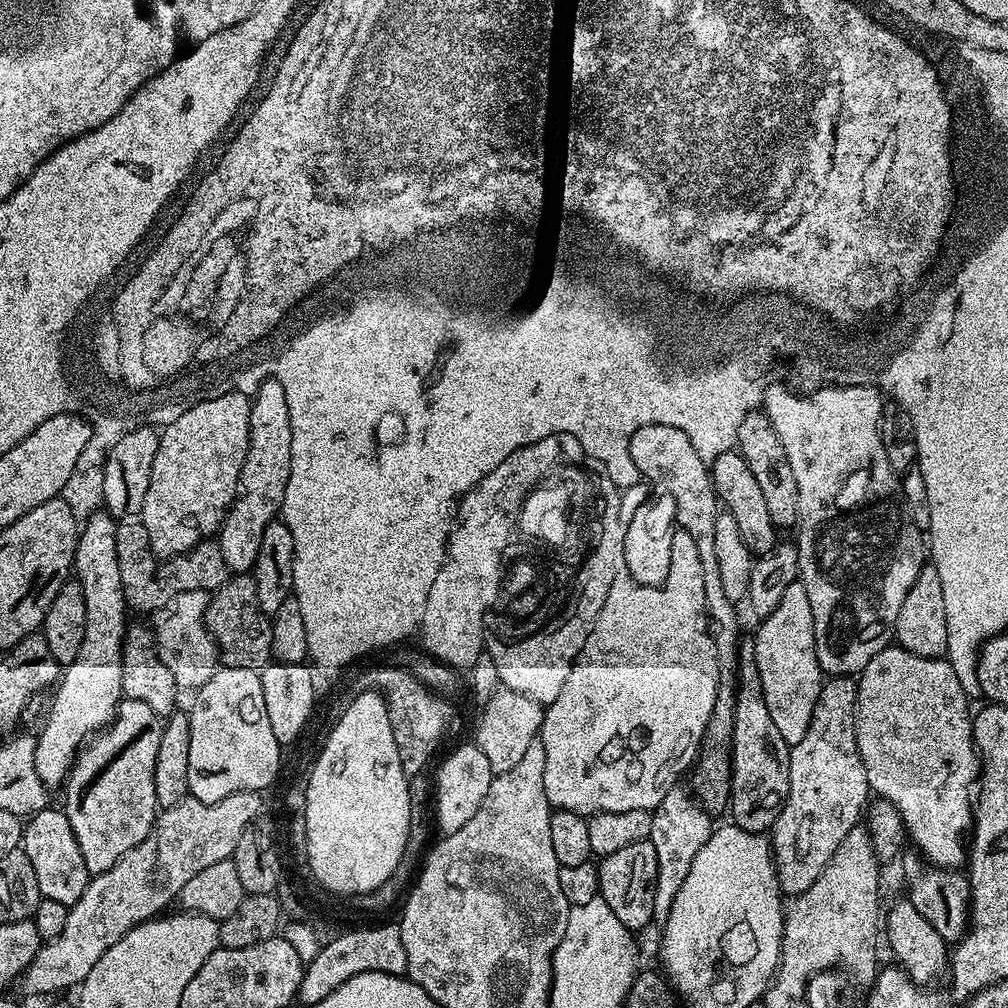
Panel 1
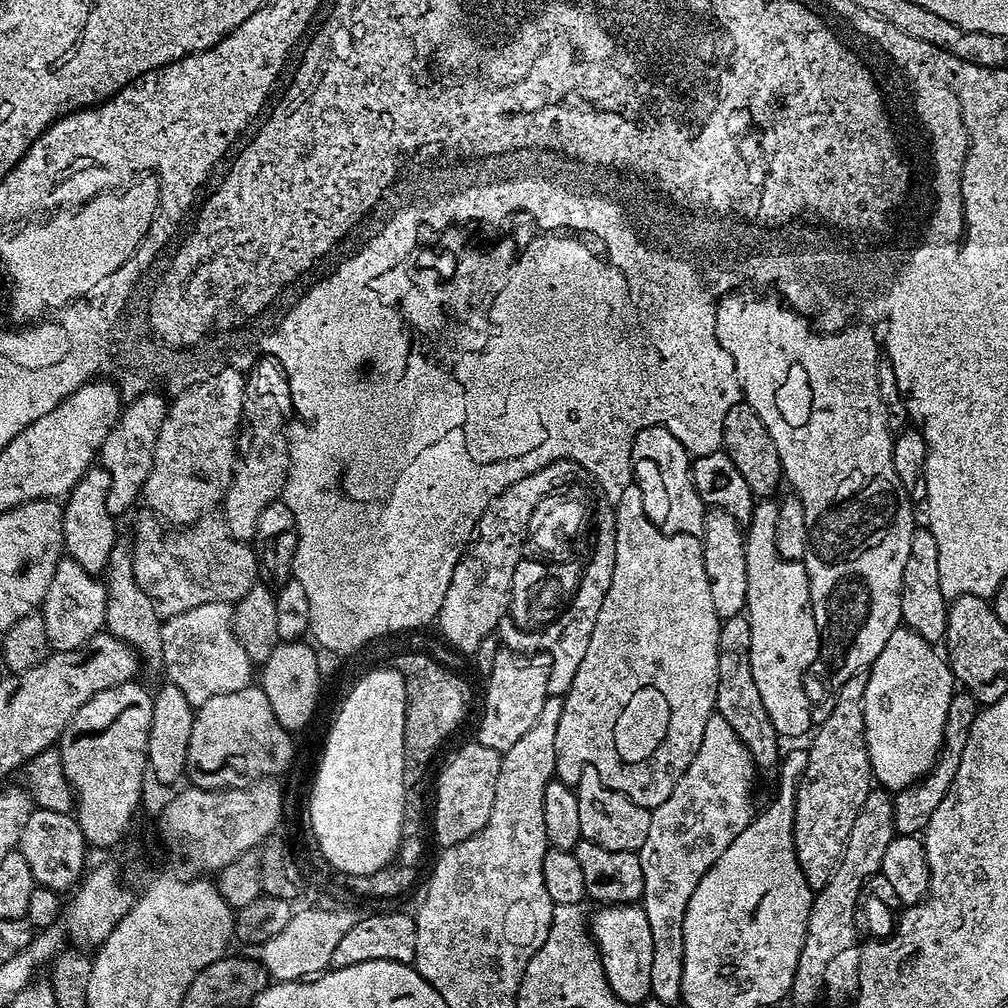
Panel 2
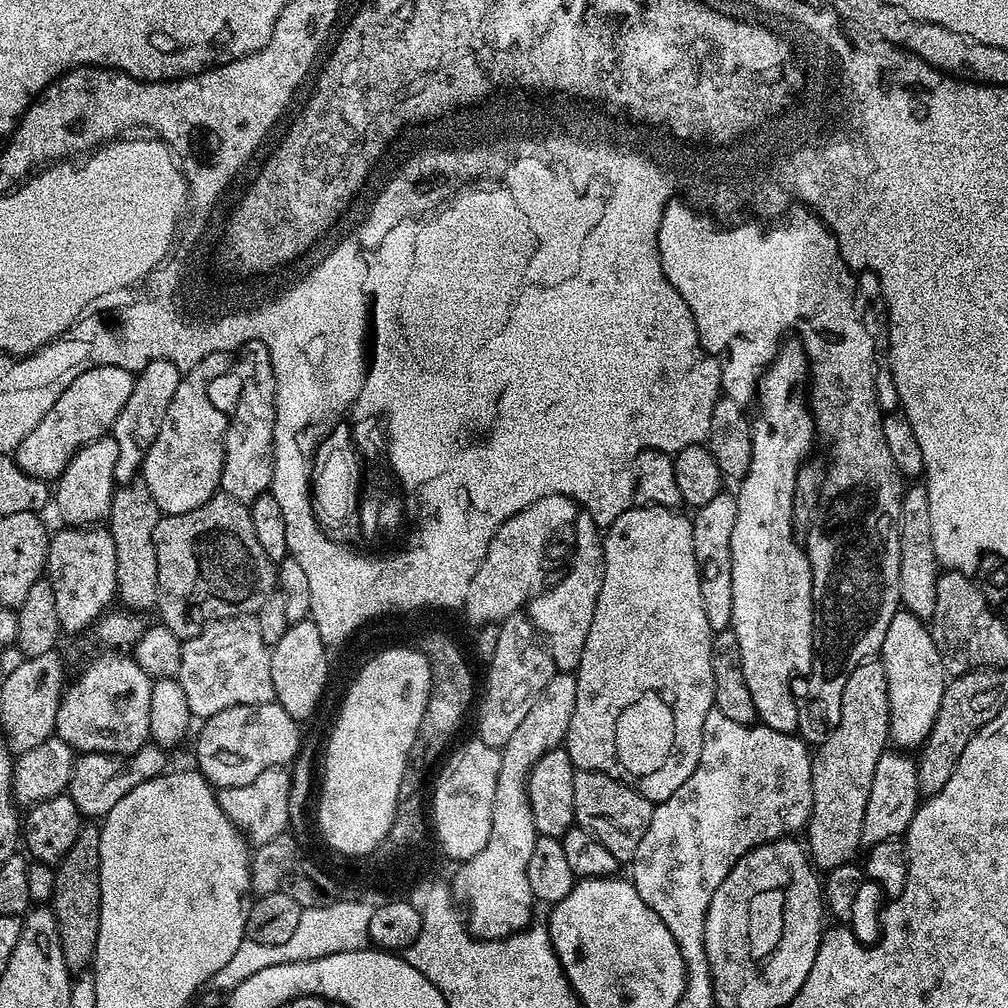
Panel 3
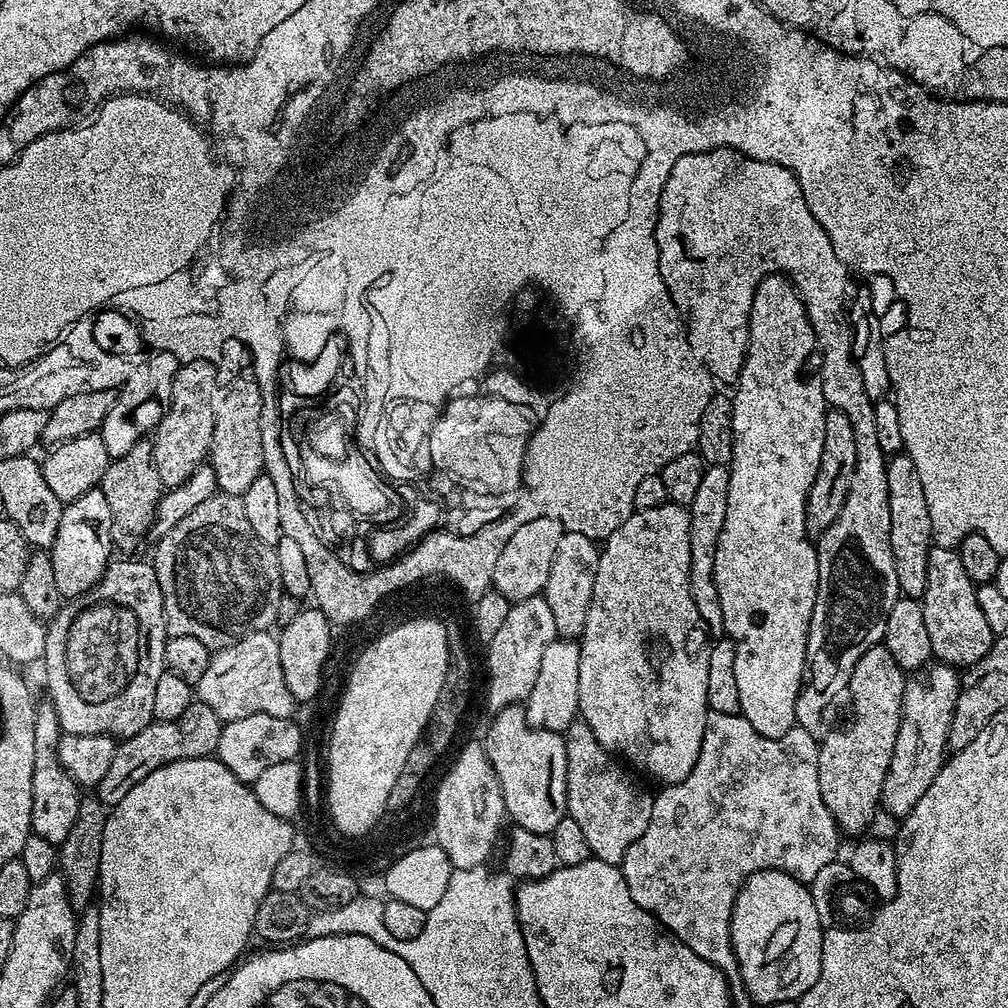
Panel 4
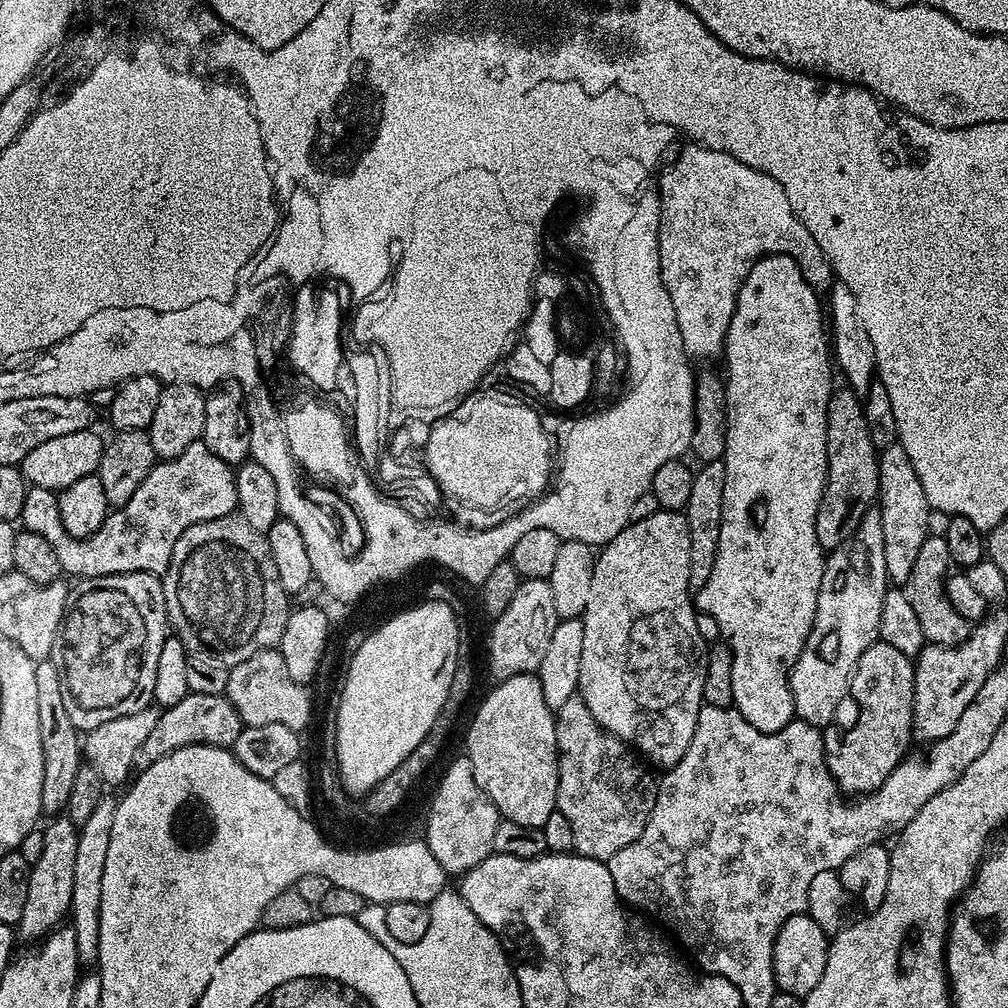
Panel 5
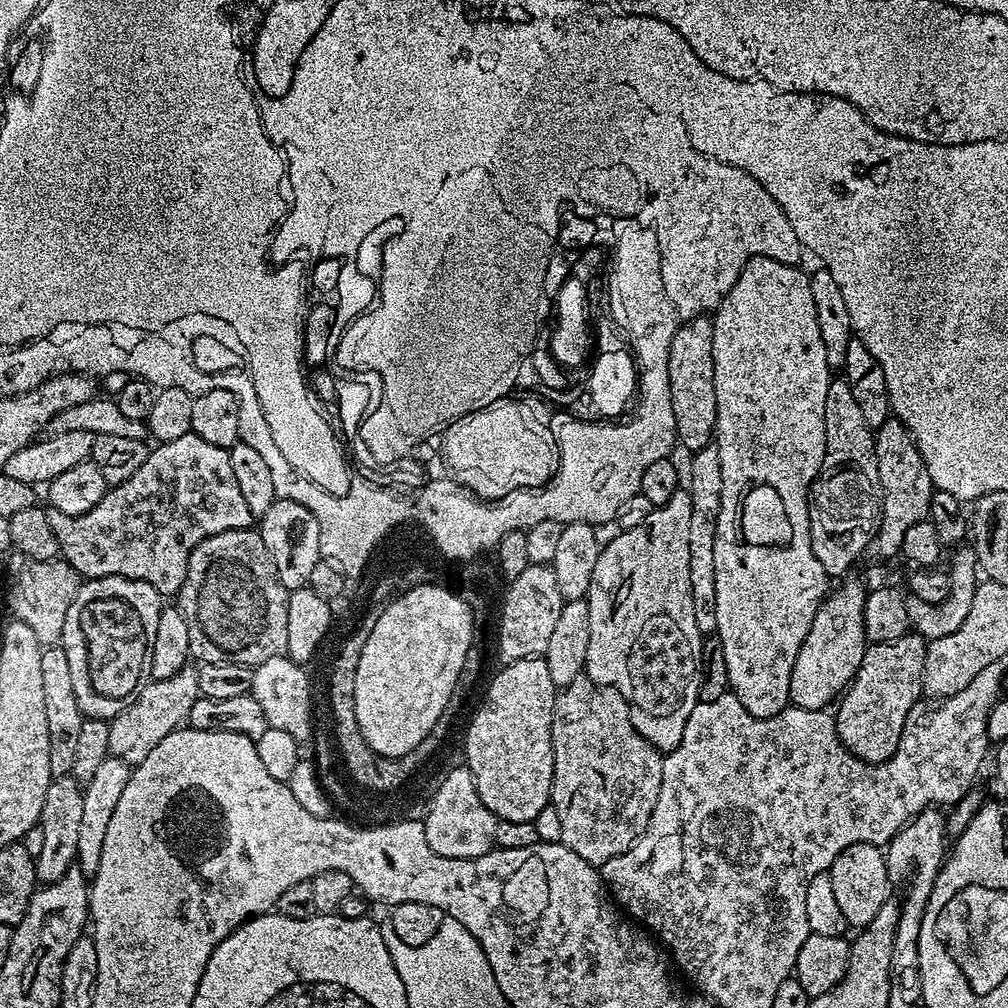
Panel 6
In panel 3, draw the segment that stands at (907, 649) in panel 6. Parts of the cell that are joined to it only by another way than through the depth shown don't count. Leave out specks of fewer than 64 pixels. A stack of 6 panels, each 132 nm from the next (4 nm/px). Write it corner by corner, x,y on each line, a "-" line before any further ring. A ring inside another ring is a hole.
878,658
863,660
846,678
842,698
838,705
840,721
819,741
812,758
812,813
806,829
806,851
815,867
820,870
837,868
853,863
857,859
856,851
862,848
862,817
866,814
866,798
870,798
870,782
874,782
874,766
878,758
889,747
890,702
888,701
888,683
884,664

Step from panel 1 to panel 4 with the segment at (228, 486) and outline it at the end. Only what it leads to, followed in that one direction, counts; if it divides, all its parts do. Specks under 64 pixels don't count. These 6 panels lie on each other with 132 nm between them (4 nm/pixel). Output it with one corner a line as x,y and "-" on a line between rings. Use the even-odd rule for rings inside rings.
202,360
181,363
180,369
172,376
170,406
151,437
154,466
158,466
158,478
162,478
165,489
176,488
186,482
186,478
190,478
190,474
207,461
210,442
214,438
218,403
218,393
212,388
212,380
213,367

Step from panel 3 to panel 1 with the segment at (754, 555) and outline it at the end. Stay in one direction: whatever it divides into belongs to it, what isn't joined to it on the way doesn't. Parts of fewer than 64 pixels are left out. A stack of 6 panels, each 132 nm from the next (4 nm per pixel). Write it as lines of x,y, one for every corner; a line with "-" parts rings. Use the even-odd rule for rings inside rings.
797,582
786,586
786,594
782,594
782,602
778,602
778,606
759,621
760,629
754,633
756,642
756,661
758,662
758,674
762,674
762,694
766,698
766,707
770,710
770,719
774,721
774,727
782,733
782,738
789,746
802,742
802,738
806,735
806,730
810,730
810,718
814,718
814,702
818,702
818,694
822,683
822,673
820,663
816,657
816,647
814,646
814,614
810,614
810,598
806,598
806,590
803,584

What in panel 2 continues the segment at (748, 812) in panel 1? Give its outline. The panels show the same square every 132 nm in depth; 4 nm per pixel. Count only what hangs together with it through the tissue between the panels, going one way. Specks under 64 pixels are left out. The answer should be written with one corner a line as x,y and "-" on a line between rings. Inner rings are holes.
741,614
723,621
718,634
718,678
714,712
715,715
726,718
730,730
738,734
742,746
746,746
757,769
775,769
782,759
780,753
782,740
776,735
774,722
770,722
770,714
766,714
766,706
762,706
758,686
754,683
754,670
750,666
749,650
750,622
747,615

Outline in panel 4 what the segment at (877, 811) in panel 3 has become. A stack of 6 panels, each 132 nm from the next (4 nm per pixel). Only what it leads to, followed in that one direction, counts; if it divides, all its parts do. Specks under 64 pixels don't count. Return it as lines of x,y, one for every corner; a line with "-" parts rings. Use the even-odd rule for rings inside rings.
933,663
925,672
917,673
905,681
898,738
894,742
894,758
886,770
886,782
882,782
879,807
895,818
903,818
918,806
918,798
926,789
938,770
943,766
949,751
948,734
950,718
953,717
954,702
958,702
962,676
951,664

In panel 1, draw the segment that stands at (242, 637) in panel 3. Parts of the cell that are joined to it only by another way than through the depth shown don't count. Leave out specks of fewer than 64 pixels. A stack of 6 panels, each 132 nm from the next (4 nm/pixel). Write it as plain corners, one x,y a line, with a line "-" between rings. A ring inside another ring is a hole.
186,590
166,606
151,613
150,627
152,637
156,639
156,652
160,655
160,661
164,663
166,670
174,674
177,689
200,688
206,682
210,682
218,667
216,642
208,633
208,623
204,620
208,612
209,599
210,594
206,590

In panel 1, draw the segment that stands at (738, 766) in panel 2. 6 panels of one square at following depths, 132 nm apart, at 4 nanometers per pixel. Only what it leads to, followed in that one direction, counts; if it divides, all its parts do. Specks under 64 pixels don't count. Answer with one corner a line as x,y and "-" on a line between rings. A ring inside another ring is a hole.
683,786
672,788
652,812
650,839
654,846
654,854
658,854
654,917
660,922
670,914
670,906
678,890
682,890
682,882
686,882
686,874
690,874
690,862
694,862
694,854
698,854
698,850
706,846
714,831
713,817
700,807
695,795
687,787
684,788

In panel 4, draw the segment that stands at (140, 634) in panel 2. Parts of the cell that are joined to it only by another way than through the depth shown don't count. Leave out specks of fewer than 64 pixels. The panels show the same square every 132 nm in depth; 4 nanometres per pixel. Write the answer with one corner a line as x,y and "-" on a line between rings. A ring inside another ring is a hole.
151,439
140,440
128,453
122,454
122,458
109,460
99,487
110,506
113,545
117,549
138,547
147,538
148,532
150,536
153,531
160,499
166,491
162,478
158,478
158,466
154,466

